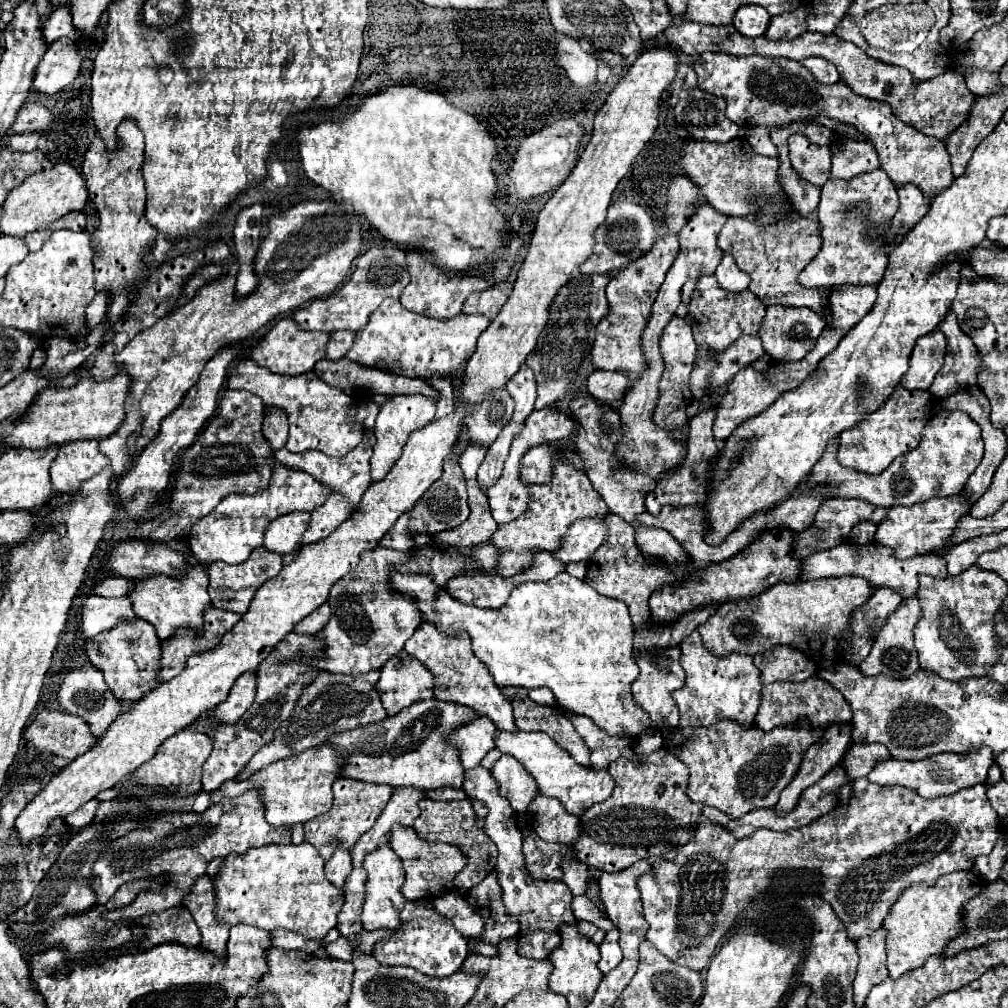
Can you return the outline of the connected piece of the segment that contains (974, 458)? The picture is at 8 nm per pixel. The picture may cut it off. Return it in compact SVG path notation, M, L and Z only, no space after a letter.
M960 410L940 412L932 416L928 420L928 426L924 426L918 448L894 458L894 462L878 476L840 466L836 460L838 442L832 440L828 442L824 458L820 458L820 462L812 468L812 474L808 474L808 478L798 486L798 492L810 492L816 486L826 486L830 498L856 498L884 508L914 506L914 502L926 502L934 496L960 494L968 476L976 470L984 455L982 430L968 424L972 424L972 418Z

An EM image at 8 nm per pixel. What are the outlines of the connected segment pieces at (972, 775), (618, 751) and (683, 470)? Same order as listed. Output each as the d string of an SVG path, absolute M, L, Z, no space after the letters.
M974 750L968 754L958 754L958 752L944 752L944 754L934 754L924 760L894 760L888 758L886 762L876 762L874 770L868 774L868 780L880 786L904 786L914 792L918 792L922 798L936 798L936 796L950 796L966 786L976 786L984 784L988 776L988 768L992 766L992 750Z
M572 714L572 724L576 732L584 738L588 750L590 750L590 764L592 770L608 770L608 766L618 758L628 758L628 754L634 754L634 736L620 734L610 736L608 732L600 730L596 722L588 716Z
M716 408L700 412L694 418L690 418L690 422L688 422L690 432L688 432L688 440L686 440L688 454L682 460L682 466L670 478L664 478L662 482L658 482L656 490L646 498L646 510L650 514L658 514L664 504L670 504L670 506L694 506L694 504L704 502L704 498L706 498L704 472L708 470L708 460L718 452L718 444L716 444L714 434L712 434L714 418L716 418Z

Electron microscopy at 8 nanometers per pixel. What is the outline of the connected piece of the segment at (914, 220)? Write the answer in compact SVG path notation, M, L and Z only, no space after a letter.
M914 184L900 186L898 196L900 196L900 206L892 220L892 232L918 224L930 210L930 198L922 194L922 190L916 188Z

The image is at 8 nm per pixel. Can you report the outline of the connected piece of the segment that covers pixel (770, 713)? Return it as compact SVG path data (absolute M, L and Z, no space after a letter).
M808 678L804 682L774 682L774 684L766 684L762 688L762 698L760 698L760 708L758 714L754 716L754 724L760 726L762 730L774 730L776 726L784 726L784 724L794 724L800 716L808 718L808 722L812 724L812 728L828 728L830 724L844 724L850 722L852 712L848 702L844 700L844 696L832 688L828 682L820 680L820 678Z

